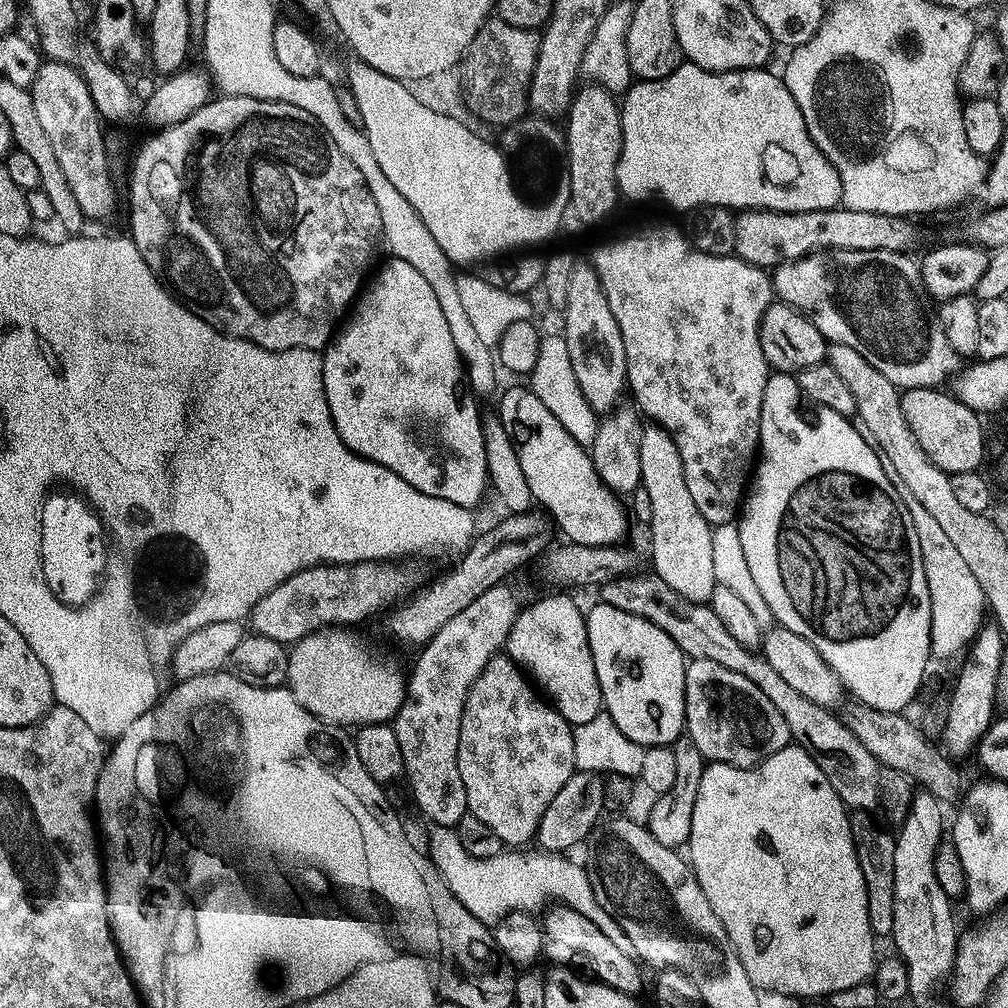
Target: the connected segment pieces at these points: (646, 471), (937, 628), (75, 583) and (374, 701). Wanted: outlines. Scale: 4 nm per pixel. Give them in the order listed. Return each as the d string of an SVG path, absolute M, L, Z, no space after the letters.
M648 426L640 433L640 483L650 493L652 522L652 564L654 574L670 590L678 590L682 598L695 604L708 604L717 583L710 551L713 525L698 514L694 497L686 487L682 458L678 446L662 427Z
M880 456L882 470L894 486L894 490L904 499L906 510L914 522L914 534L918 534L918 546L922 550L922 570L926 570L926 586L930 586L930 646L935 659L948 660L951 656L959 657L968 645L976 639L976 633L982 627L986 616L986 601L978 586L978 578L970 574L970 566L962 562L958 550L954 550L950 538L934 522L933 516L914 499L914 494L902 486L902 478L894 471L894 465L885 456Z
M53 491L45 496L44 505L40 507L40 556L44 559L46 586L64 604L79 606L95 596L108 566L110 548L106 543L106 529L95 508L75 491L60 491L64 492Z
M344 626L334 628L326 628L322 632L312 632L306 638L297 640L291 645L288 653L288 683L287 687L291 688L294 698L298 698L298 702L306 710L310 710L310 714L314 714L319 720L333 726L359 726L362 724L386 724L395 721L396 715L400 712L400 707L404 705L404 697L406 695L406 676L405 673L400 673L394 665L388 660L383 660L380 656L375 656L358 637L355 636L355 631L349 630Z

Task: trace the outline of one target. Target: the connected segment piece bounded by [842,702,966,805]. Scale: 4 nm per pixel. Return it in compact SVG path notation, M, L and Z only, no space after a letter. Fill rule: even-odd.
M852 702L852 705L842 712L844 724L874 758L890 766L890 770L901 772L909 781L918 780L922 783L920 785L945 805L952 803L955 805L966 788L959 770L952 765L955 763L943 751L937 750L937 753L928 744L925 736L906 717L907 715L903 713L874 710L859 702Z

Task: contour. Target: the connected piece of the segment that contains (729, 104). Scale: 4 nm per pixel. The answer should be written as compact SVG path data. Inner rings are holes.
M689 62L677 64L676 69L664 80L641 80L633 83L623 93L620 104L620 121L622 122L622 142L624 149L620 151L620 161L616 167L616 187L619 195L628 200L657 200L668 208L677 208L680 214L694 208L705 206L722 206L733 210L763 210L765 212L809 212L810 210L826 210L835 208L841 203L842 186L838 174L832 164L820 153L812 143L802 112L798 110L798 102L790 94L779 75L768 72L763 67L746 68L740 71L708 72L698 65Z

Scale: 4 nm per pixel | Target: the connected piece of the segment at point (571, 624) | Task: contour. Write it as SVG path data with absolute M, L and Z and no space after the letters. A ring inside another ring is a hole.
M556 594L560 596L544 596L536 600L532 605L525 607L516 616L514 626L508 635L506 655L514 661L541 689L545 688L547 699L551 701L562 718L573 726L588 723L595 715L598 715L604 707L602 690L598 684L598 674L594 668L594 658L590 652L588 641L588 621L585 613L571 600L571 595Z

